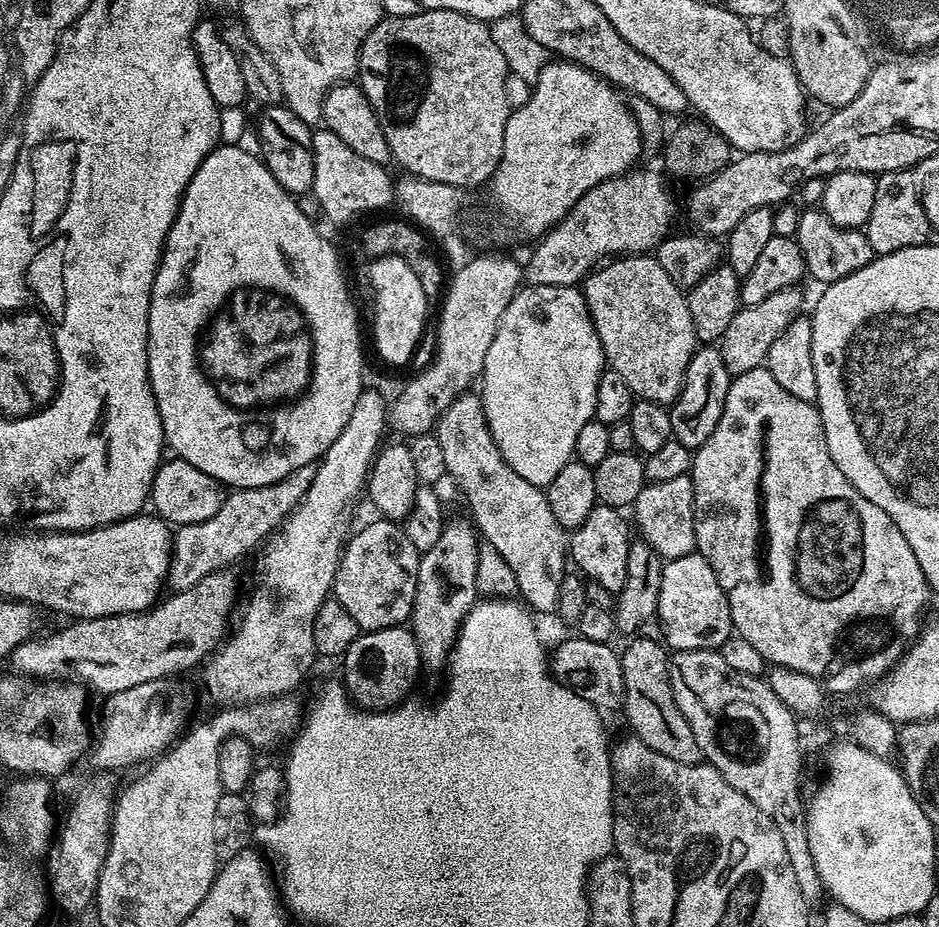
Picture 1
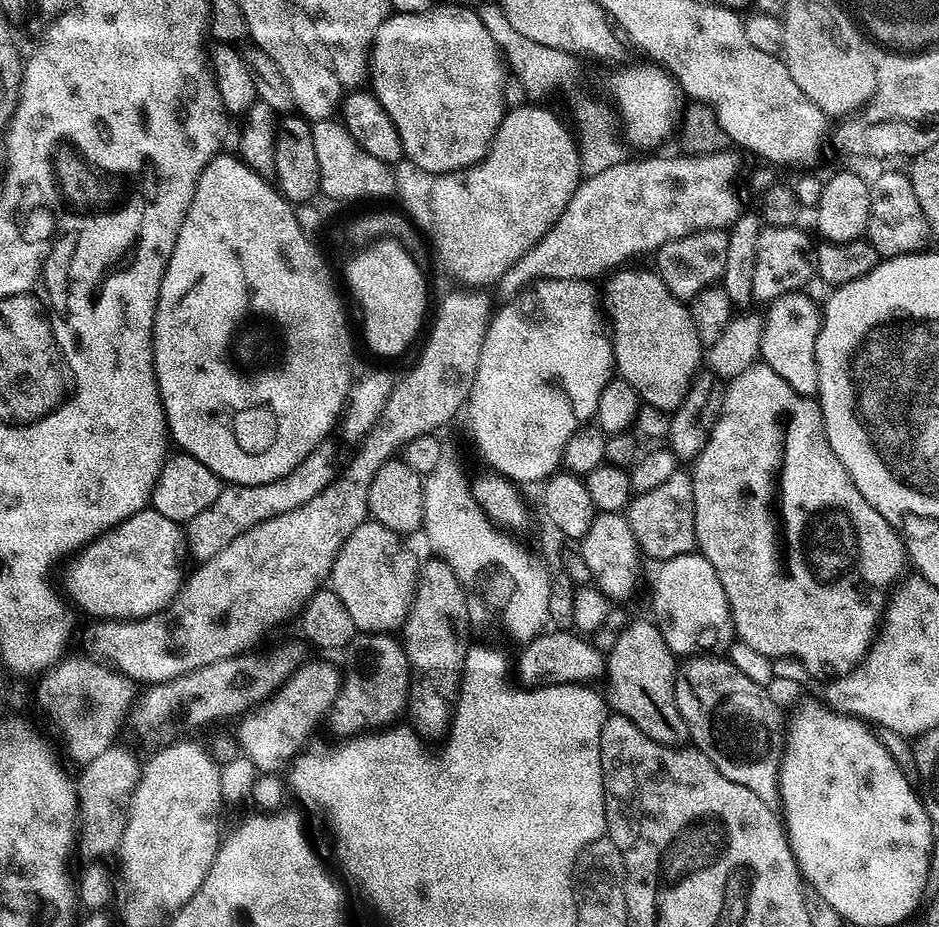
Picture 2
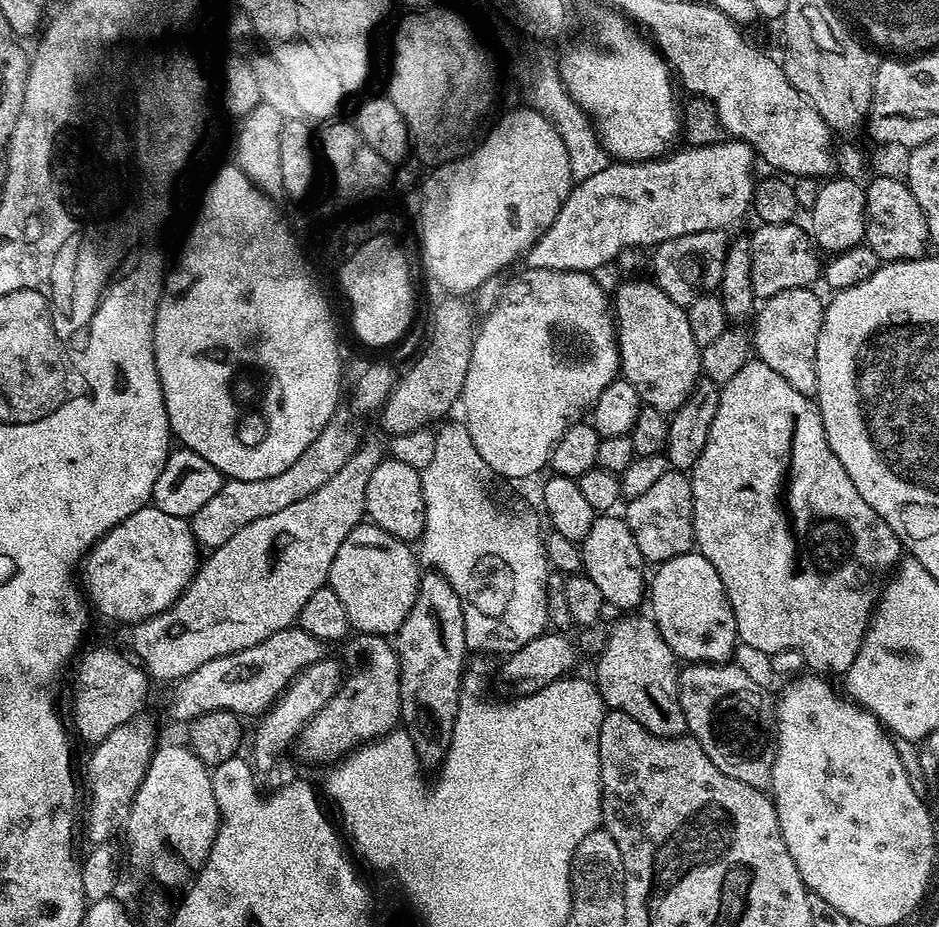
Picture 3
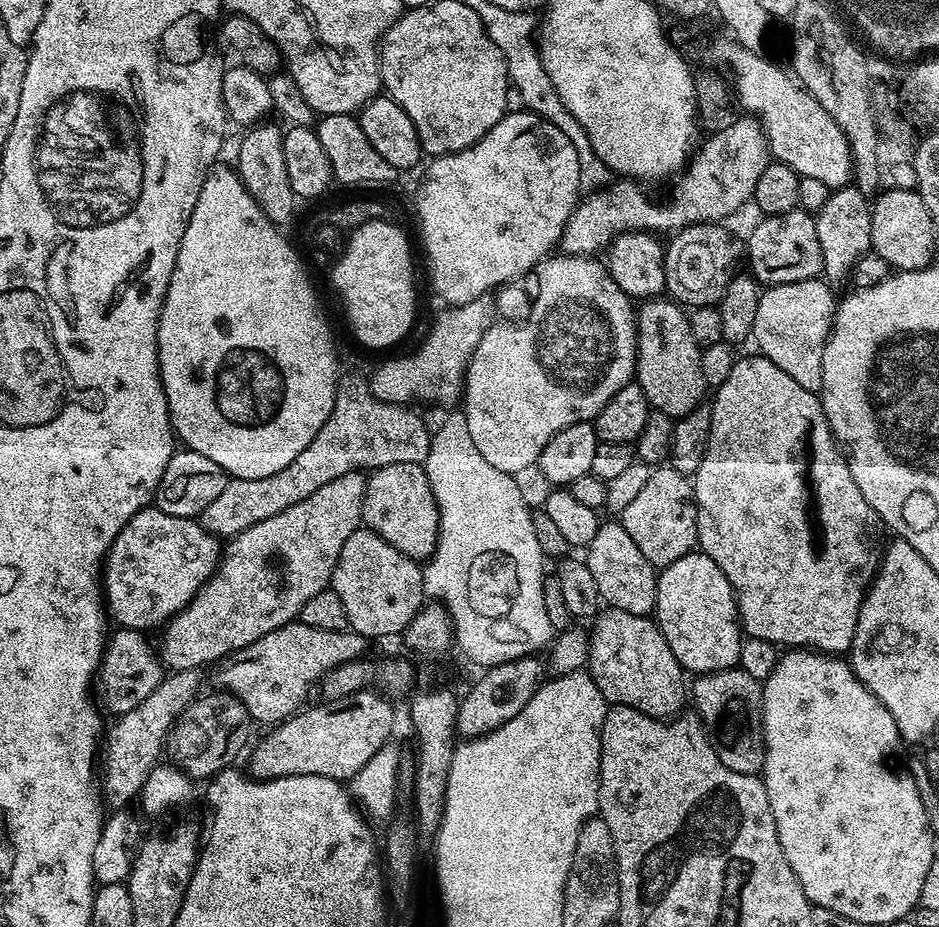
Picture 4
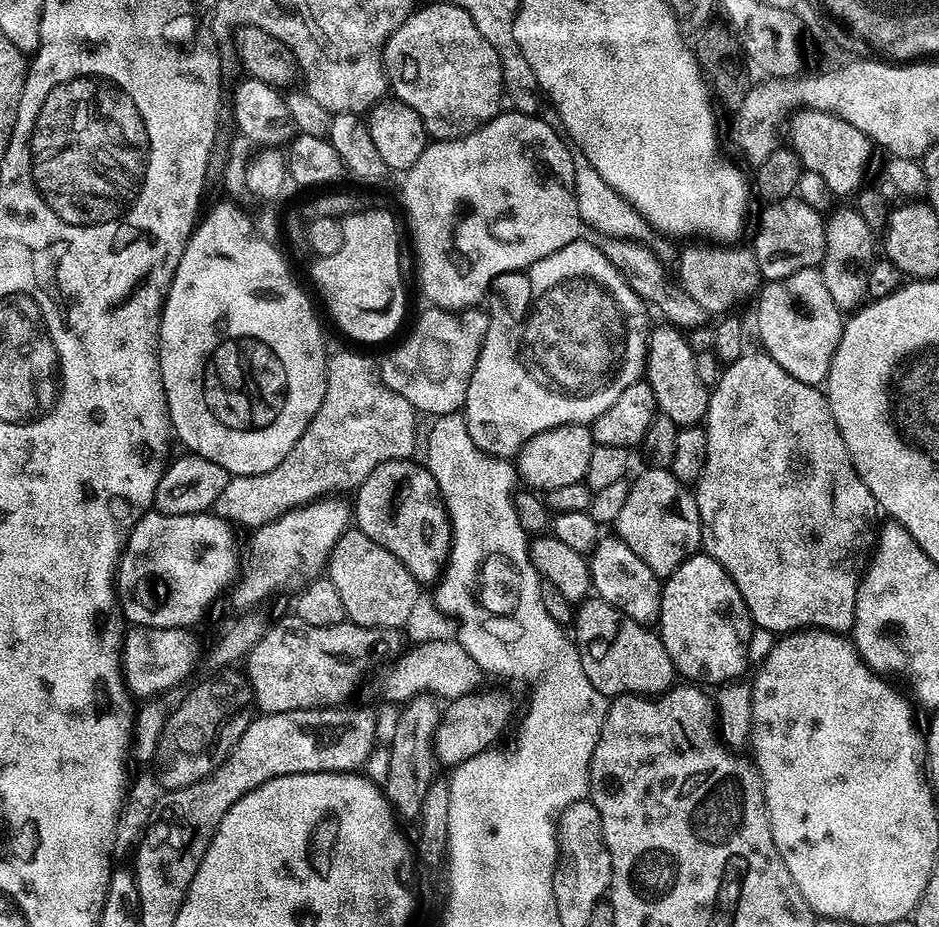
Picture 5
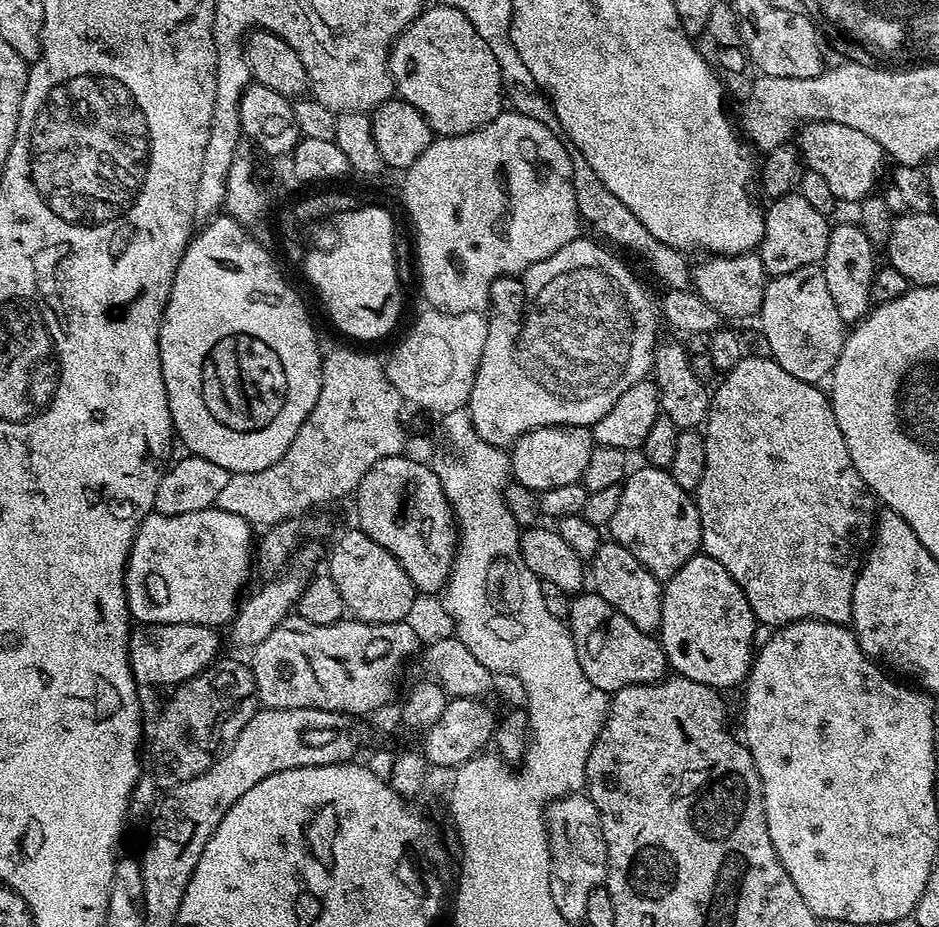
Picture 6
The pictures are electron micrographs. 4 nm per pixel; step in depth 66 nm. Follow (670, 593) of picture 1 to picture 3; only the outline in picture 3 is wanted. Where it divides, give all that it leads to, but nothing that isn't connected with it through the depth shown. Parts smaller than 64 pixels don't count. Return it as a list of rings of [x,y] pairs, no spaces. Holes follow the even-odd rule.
[[[693,550],[678,558],[670,558],[665,564],[655,569],[656,577],[650,580],[650,604],[652,600],[651,619],[655,620],[662,638],[666,638],[666,646],[684,662],[697,664],[723,664],[733,659],[733,652],[738,645],[734,610],[728,601],[726,590],[722,586],[722,578],[718,578],[718,570],[710,566],[706,557]]]

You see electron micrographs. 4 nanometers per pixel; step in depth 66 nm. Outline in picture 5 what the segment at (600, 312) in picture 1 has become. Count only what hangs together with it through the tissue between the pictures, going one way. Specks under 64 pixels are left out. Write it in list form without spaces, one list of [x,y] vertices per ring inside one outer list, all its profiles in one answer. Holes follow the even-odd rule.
[[[660,322],[648,333],[648,359],[646,379],[654,398],[659,415],[670,418],[681,426],[696,426],[708,414],[708,393],[710,388],[698,376],[697,353],[692,351],[687,335],[675,325]]]

